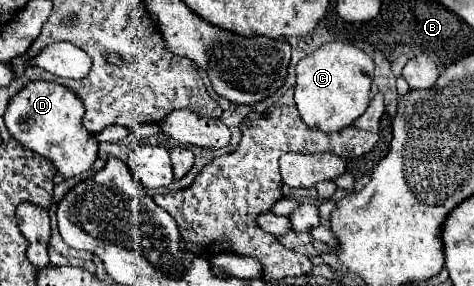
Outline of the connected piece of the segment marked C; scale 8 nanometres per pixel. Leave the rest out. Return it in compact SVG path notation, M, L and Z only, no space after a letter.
M328 42L310 56L302 58L296 66L294 90L294 100L302 122L326 134L352 126L368 108L372 72L372 58L356 46L344 42Z

